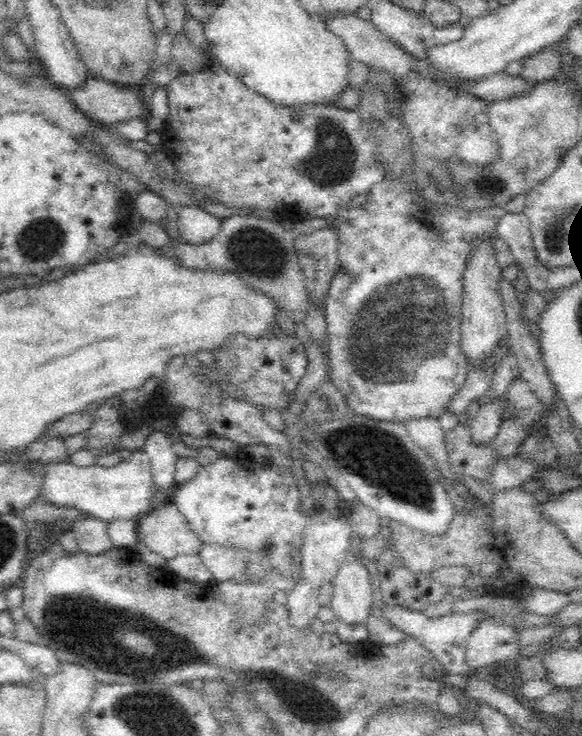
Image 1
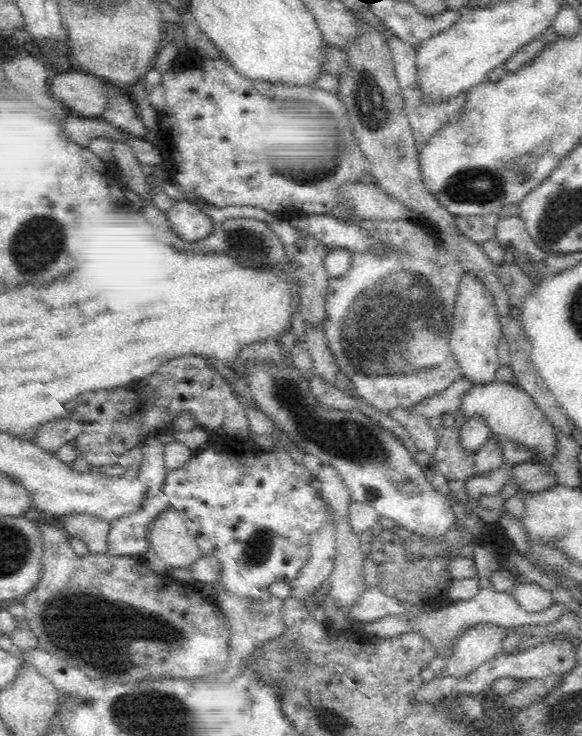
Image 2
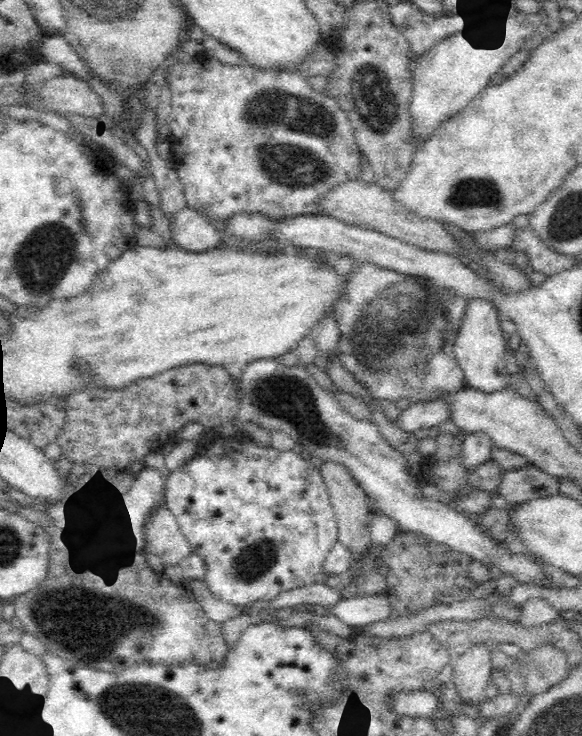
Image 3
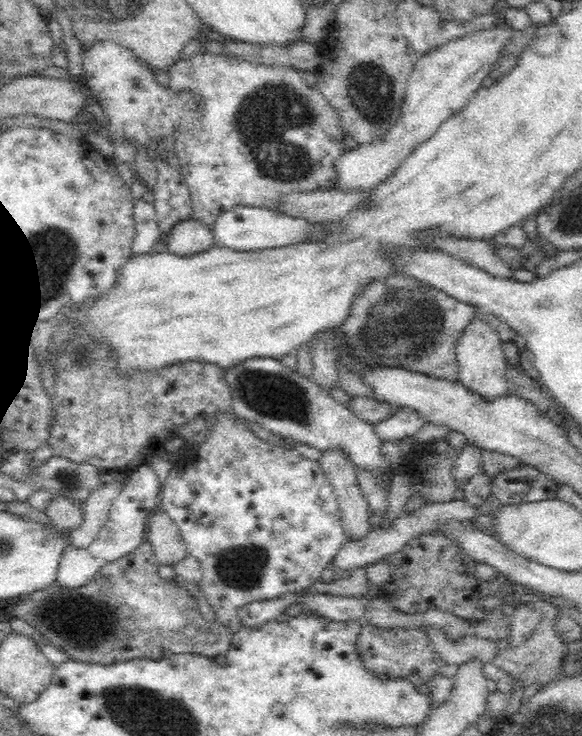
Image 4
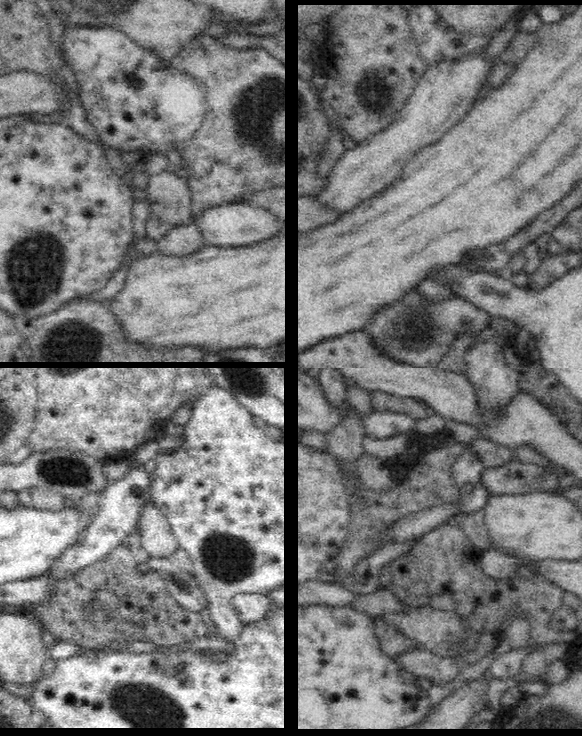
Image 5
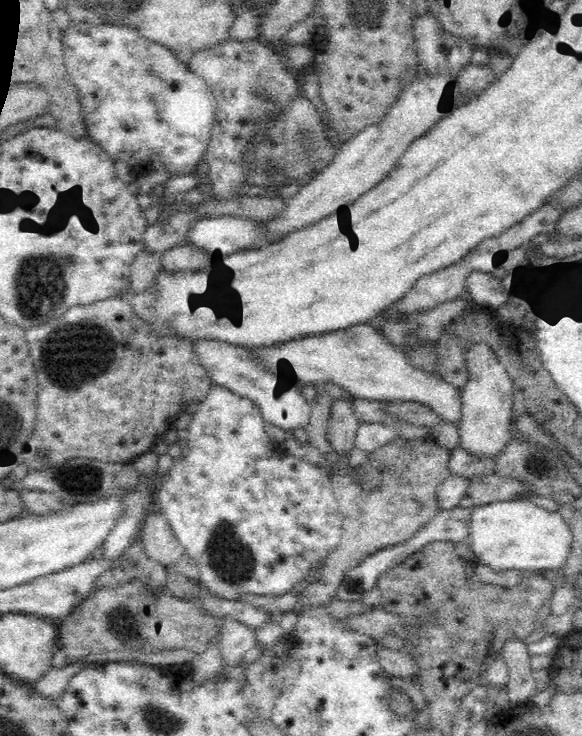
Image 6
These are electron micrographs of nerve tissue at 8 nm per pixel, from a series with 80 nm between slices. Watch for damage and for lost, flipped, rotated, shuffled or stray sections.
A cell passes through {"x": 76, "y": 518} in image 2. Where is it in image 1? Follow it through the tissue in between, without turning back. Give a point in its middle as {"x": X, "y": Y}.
{"x": 92, "y": 534}

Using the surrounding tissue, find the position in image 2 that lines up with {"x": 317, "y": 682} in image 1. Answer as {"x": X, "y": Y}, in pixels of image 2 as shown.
{"x": 323, "y": 687}

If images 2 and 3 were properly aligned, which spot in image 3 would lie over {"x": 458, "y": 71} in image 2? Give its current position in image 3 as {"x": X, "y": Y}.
{"x": 464, "y": 76}

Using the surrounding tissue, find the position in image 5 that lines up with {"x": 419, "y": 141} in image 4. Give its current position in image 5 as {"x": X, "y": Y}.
{"x": 426, "y": 146}

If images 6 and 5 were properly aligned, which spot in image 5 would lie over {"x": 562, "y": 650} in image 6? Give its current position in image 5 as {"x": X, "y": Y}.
{"x": 569, "y": 642}

